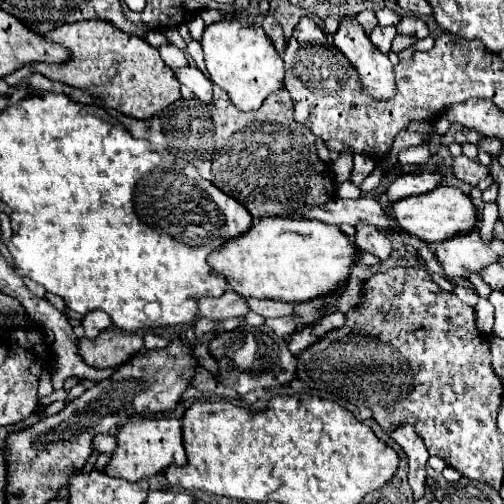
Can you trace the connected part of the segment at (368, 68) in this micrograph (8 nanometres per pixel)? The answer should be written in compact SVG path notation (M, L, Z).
M344 18L340 22L338 32L334 34L334 46L352 62L354 70L358 72L360 86L366 94L370 94L378 102L380 100L390 100L396 94L392 62L388 60L386 54L380 54L380 50L376 50L376 46L372 46L370 38L364 34L364 30L360 30L360 24L356 22L356 18Z

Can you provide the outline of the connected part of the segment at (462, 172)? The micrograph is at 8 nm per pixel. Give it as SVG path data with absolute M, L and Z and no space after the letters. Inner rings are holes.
M458 156L458 158L454 158L452 166L454 166L456 178L458 178L460 182L464 182L464 184L476 186L476 184L484 178L484 176L482 176L482 170L484 170L482 164L470 160L468 156Z

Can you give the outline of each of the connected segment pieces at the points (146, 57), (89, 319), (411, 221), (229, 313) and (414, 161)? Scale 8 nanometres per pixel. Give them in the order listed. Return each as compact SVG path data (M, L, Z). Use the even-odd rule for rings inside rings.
M84 20L74 24L64 24L48 34L42 34L50 42L58 42L68 52L72 52L72 60L64 64L42 64L36 62L34 68L50 80L64 82L76 88L82 88L98 98L108 108L114 108L126 116L134 118L150 118L158 110L166 108L170 102L180 100L180 84L176 82L172 68L164 66L156 48L150 46L144 38L124 34L116 30L110 22L102 20ZM90 74L90 76L88 76ZM138 92L138 94L136 94Z
M94 310L94 312L86 314L84 320L82 320L82 326L84 326L84 330L86 330L86 338L88 338L88 340L94 340L94 338L96 338L102 330L106 330L110 324L112 324L112 320L108 318L108 314L104 314L104 312L100 312L100 310Z
M438 186L436 190L430 190L426 194L396 200L392 204L392 218L398 222L398 226L406 234L416 236L428 244L438 244L444 238L450 238L452 234L474 228L476 226L476 206L472 204L470 196L466 196L460 188Z
M226 290L218 298L198 298L198 314L208 320L226 320L240 316L244 318L248 314L248 304L244 298L240 298L234 290Z
M414 146L402 150L400 156L398 156L398 162L400 165L412 165L426 164L430 158L430 150L428 146Z

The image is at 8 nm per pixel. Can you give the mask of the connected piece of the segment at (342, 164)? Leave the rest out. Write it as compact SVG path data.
M342 152L334 162L330 160L328 166L332 168L334 172L334 178L336 182L344 182L344 180L350 180L350 172L352 172L352 154L348 152Z

